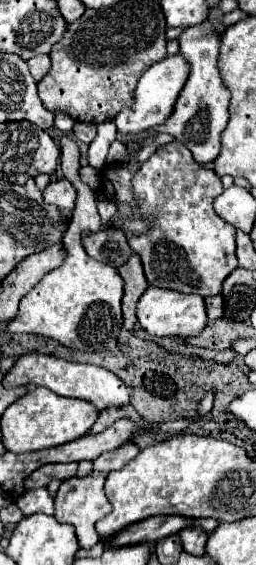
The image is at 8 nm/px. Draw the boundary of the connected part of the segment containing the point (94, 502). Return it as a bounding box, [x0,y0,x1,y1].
[54,473,112,549]

